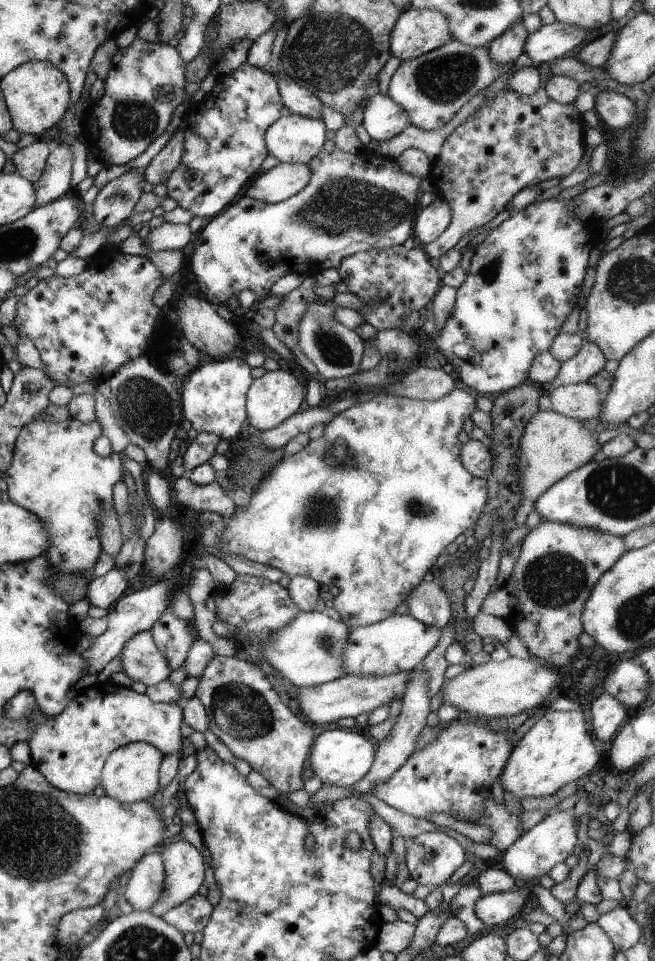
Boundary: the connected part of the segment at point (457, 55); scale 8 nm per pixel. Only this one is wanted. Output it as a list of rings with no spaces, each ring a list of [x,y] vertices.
[[[452,39],[443,44],[440,48],[435,48],[418,58],[404,60],[396,69],[390,80],[387,95],[396,104],[399,104],[408,115],[409,122],[415,127],[425,131],[431,131],[444,126],[457,112],[478,92],[490,86],[494,80],[510,72],[514,63],[496,64],[490,58],[489,46],[466,46],[460,40]]]

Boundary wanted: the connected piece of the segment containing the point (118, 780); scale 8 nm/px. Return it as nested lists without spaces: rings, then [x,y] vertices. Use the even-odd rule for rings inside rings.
[[[145,741],[132,742],[122,745],[110,752],[106,758],[101,774],[101,785],[106,795],[121,803],[140,802],[154,796],[158,790],[162,790],[159,784],[159,770],[163,754],[152,744]]]

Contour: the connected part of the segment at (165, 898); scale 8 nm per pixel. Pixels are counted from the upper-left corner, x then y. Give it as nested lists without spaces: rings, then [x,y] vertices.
[[[188,841],[171,842],[162,850],[166,873],[162,896],[152,906],[154,916],[162,916],[171,908],[192,898],[204,882],[204,857]]]

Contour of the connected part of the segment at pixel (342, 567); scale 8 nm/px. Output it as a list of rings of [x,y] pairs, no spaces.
[[[464,386],[455,387],[450,394],[432,401],[379,393],[369,401],[356,403],[336,414],[334,420],[326,424],[321,437],[310,440],[308,445],[296,454],[284,456],[282,460],[278,460],[278,464],[274,464],[274,470],[268,476],[262,476],[258,488],[254,488],[254,492],[250,493],[250,502],[246,507],[236,506],[232,516],[222,516],[226,530],[222,532],[222,536],[218,536],[218,552],[222,552],[223,555],[228,552],[255,563],[271,566],[282,570],[290,577],[310,576],[323,588],[340,588],[339,595],[333,598],[333,608],[340,614],[342,622],[348,626],[363,627],[391,617],[411,590],[423,581],[424,575],[435,565],[438,556],[445,554],[446,546],[454,542],[466,528],[478,525],[477,521],[487,504],[487,482],[485,479],[472,476],[460,460],[462,443],[458,434],[463,429],[464,420],[470,418],[476,410],[476,400],[477,395]]]

